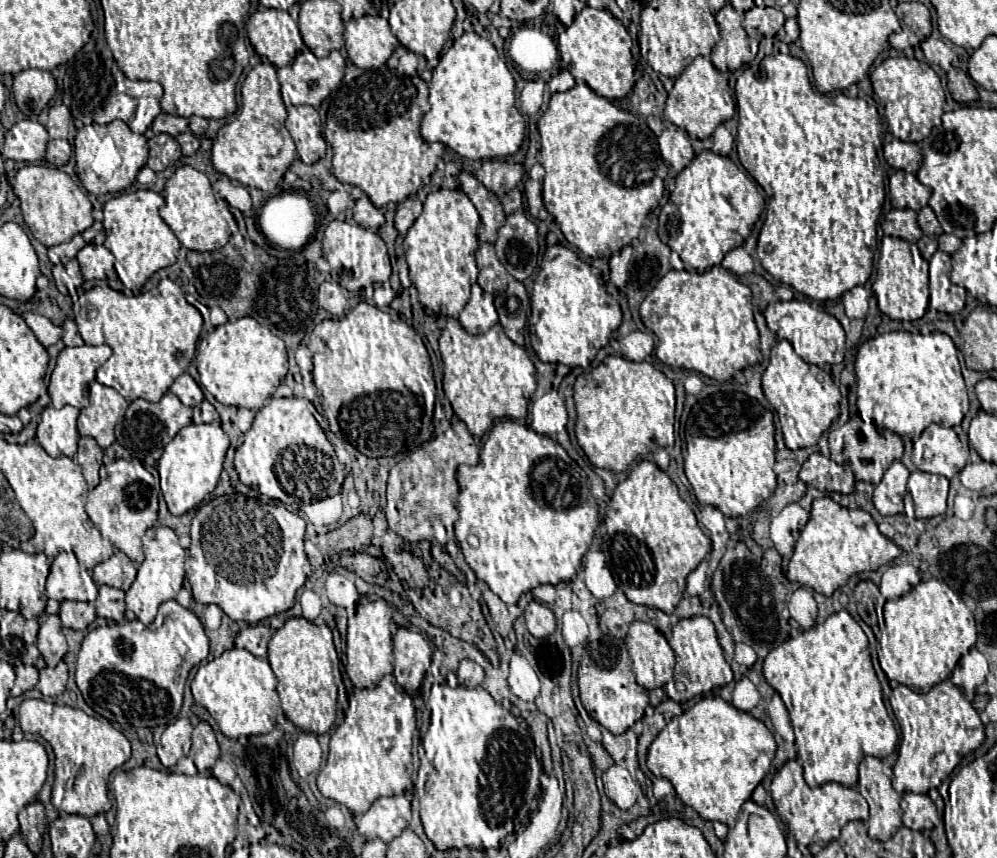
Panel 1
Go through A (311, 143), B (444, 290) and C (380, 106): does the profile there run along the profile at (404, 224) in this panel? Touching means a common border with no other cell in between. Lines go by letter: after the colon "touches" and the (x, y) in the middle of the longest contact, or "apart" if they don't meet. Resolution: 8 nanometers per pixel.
A: apart
B: touches (414, 221)
C: touches (404, 199)

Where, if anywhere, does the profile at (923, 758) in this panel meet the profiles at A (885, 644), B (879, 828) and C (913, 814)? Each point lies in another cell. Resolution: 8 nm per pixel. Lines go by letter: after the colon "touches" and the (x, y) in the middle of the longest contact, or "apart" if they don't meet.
A: touches (921, 692)
B: touches (891, 781)
C: touches (914, 793)

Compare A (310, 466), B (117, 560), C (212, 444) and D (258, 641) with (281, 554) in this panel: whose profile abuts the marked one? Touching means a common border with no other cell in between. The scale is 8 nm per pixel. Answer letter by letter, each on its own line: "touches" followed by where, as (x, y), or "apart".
A: touches (290, 508)
B: apart
C: touches (203, 503)
D: touches (253, 624)

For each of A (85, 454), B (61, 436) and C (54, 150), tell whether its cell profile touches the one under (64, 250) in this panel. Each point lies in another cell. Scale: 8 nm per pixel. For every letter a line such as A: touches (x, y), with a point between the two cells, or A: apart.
A: apart
B: apart
C: apart

